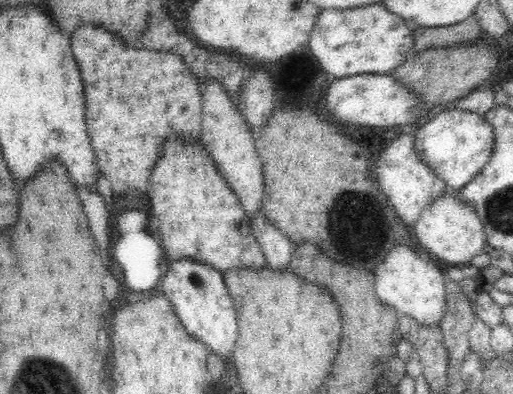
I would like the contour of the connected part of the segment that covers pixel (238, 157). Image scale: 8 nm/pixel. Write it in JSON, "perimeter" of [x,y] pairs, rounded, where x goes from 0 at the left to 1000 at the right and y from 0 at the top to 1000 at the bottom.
{"perimeter":[[[425,206],[394,211],[396,322],[392,363],[411,401],[439,467],[462,497],[466,523],[481,546],[485,566],[509,538],[513,523],[515,467],[513,424],[497,371],[495,340],[478,305],[466,292],[458,256],[448,251]]]}

